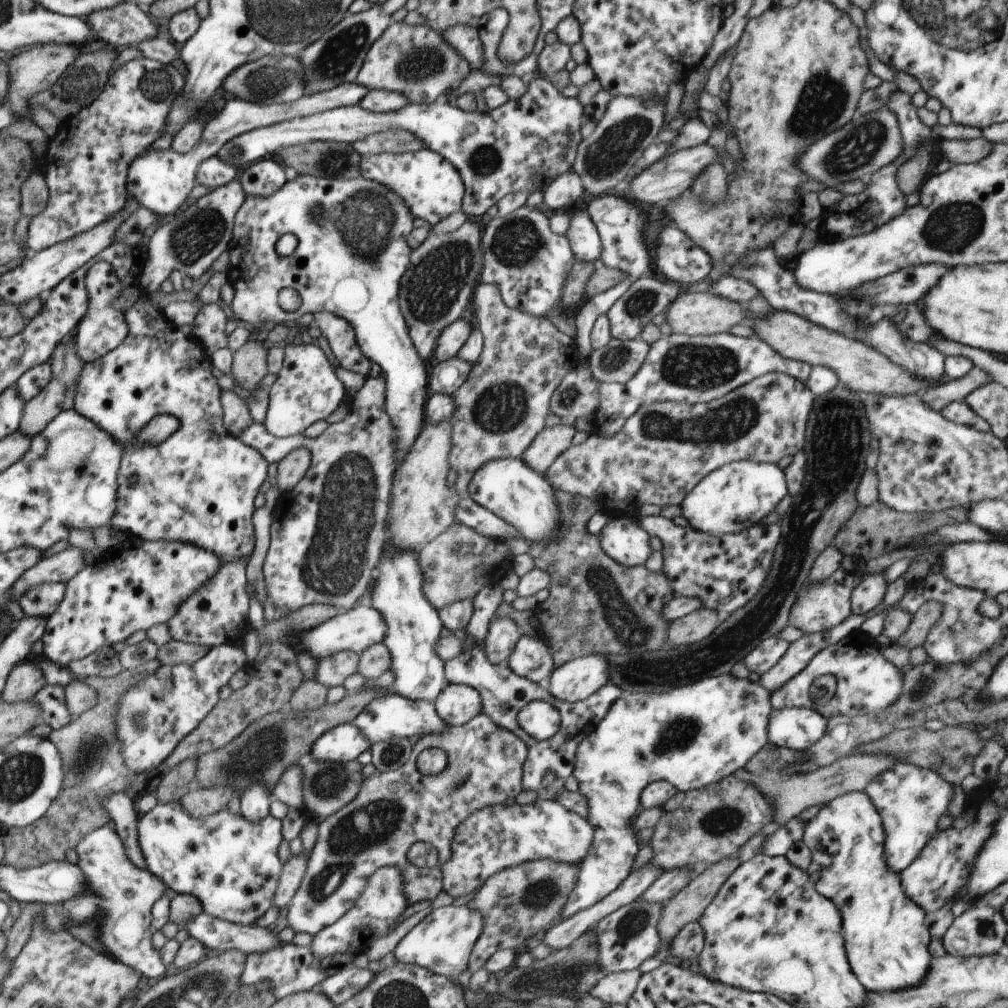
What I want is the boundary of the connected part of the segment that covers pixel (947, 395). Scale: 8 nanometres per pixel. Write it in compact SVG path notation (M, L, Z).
M974 365L968 374L959 379L946 380L944 384L924 390L919 397L936 412L940 412L944 406L954 401L964 401L966 396L976 388L990 381L987 372Z

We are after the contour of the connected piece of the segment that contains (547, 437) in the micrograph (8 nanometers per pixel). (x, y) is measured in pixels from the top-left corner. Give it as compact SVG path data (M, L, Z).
M562 423L544 427L542 432L532 440L532 444L526 448L520 459L532 470L541 475L545 474L556 458L572 446L574 434L576 434L574 426Z

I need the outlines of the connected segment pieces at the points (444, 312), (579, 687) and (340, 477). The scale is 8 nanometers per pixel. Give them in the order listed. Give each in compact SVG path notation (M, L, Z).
M470 219L454 232L434 234L430 229L428 238L418 248L411 248L408 268L401 276L399 298L408 336L422 360L432 362L441 332L462 317L471 304L479 289L482 269L480 228Z
M595 653L572 658L566 664L556 666L545 687L562 702L586 700L608 683L610 662L606 654Z
M384 375L368 377L365 380L364 385L352 399L352 407L345 418L332 425L328 425L326 430L318 437L311 438L305 437L304 435L289 436L282 438L270 434L264 424L253 422L250 426L245 429L239 436L238 439L245 442L246 445L258 450L260 454L270 463L272 461L279 460L280 457L287 450L296 449L299 447L308 448L311 454L311 463L308 472L302 477L302 480L291 490L281 492L280 498L278 499L275 510L273 513L273 519L270 525L270 546L267 551L266 558L263 563L263 574L264 582L266 585L266 592L270 600L274 602L274 606L277 610L277 616L284 616L288 612L292 612L302 608L306 605L312 604L328 604L337 607L341 612L352 610L356 602L371 589L373 582L375 581L376 568L385 544L387 543L387 516L389 507L389 496L390 489L392 488L392 479L394 471L396 470L396 458L394 458L394 426L390 422L390 416L386 414L386 381Z

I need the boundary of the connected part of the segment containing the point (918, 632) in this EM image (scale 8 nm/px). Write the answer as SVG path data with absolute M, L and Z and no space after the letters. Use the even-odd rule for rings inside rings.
M928 600L913 614L906 632L896 642L908 650L912 650L916 646L923 646L930 629L933 627L933 624L940 620L942 612L944 612L944 606L940 602Z

